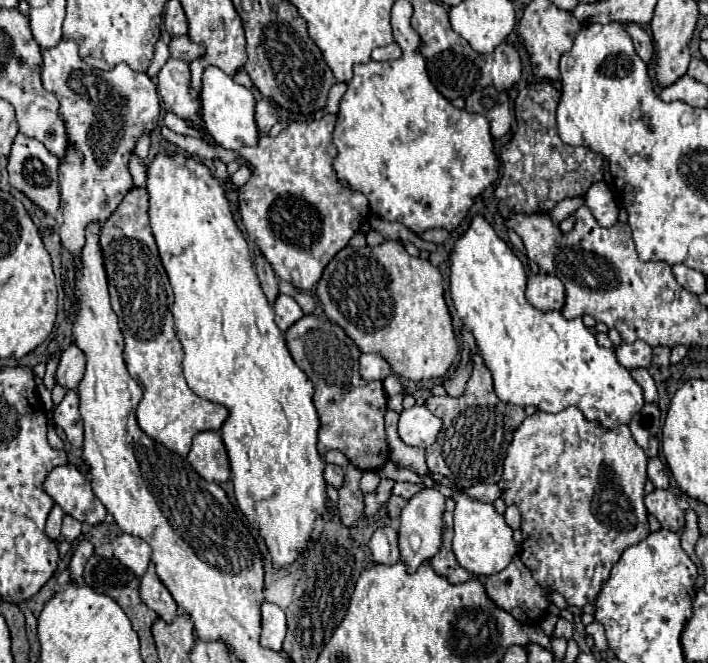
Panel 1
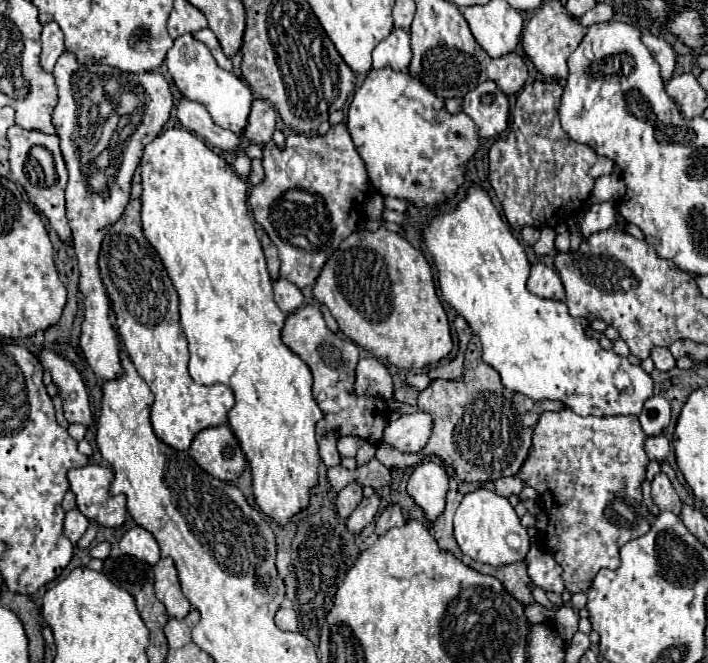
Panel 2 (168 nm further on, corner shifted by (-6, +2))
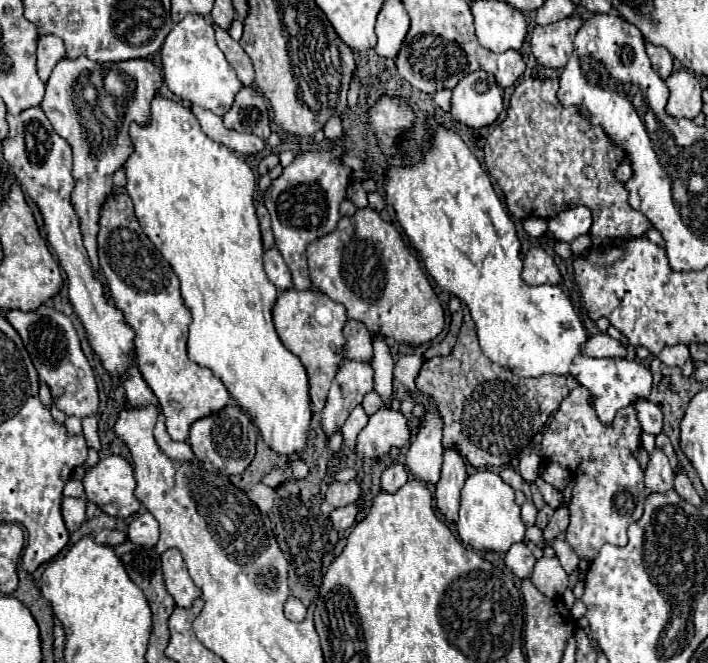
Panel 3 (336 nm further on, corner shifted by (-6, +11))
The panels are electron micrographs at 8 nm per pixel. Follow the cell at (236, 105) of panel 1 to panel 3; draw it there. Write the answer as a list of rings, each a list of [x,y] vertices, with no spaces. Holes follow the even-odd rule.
[[[187,14],[165,38],[163,48],[161,48],[161,62],[163,62],[163,78],[165,84],[169,86],[169,90],[179,96],[183,102],[187,104],[197,104],[201,108],[211,110],[217,116],[225,116],[231,110],[231,104],[235,102],[235,96],[239,92],[239,88],[243,88],[243,84],[239,82],[235,70],[229,66],[229,62],[225,60],[223,52],[217,48],[215,44],[215,34],[211,24],[205,22],[207,18],[199,16],[199,14]]]

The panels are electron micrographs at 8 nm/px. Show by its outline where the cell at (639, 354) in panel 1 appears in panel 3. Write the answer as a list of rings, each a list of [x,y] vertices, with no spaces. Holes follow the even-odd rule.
[[[675,344],[675,346],[665,346],[659,356],[657,356],[663,364],[667,366],[683,366],[689,358],[689,348],[685,344]]]

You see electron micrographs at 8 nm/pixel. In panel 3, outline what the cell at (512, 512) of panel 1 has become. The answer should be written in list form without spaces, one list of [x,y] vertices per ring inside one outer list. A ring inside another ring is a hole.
[[[537,478],[535,480],[535,484],[537,484],[537,488],[541,490],[541,494],[545,496],[545,500],[547,500],[547,504],[551,504],[551,506],[559,506],[559,498],[561,498],[561,494],[555,490],[555,488],[549,488],[547,484],[545,484],[545,480],[543,478]]]

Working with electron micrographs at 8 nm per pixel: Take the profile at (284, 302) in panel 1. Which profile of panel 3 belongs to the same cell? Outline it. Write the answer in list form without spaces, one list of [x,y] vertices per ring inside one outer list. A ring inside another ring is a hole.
[[[277,248],[265,250],[263,254],[263,262],[265,262],[265,272],[269,276],[269,280],[275,284],[275,288],[279,292],[291,290],[293,288],[293,280],[291,280],[291,272],[283,260],[283,256],[279,254]]]

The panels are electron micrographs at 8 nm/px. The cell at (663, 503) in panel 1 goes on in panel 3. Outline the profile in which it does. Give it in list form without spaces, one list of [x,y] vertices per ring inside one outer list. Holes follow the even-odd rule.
[[[657,448],[649,456],[649,466],[645,470],[645,486],[647,492],[671,492],[673,490],[675,474],[669,466],[667,456]]]

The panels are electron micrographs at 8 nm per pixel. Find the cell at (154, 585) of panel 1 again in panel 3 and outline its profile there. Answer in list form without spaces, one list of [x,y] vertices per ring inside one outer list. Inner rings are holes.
[[[171,548],[161,554],[163,564],[163,580],[167,586],[167,592],[175,598],[175,604],[181,608],[189,608],[195,598],[201,596],[201,590],[193,584],[187,574],[185,562],[181,558],[181,552],[177,548]]]

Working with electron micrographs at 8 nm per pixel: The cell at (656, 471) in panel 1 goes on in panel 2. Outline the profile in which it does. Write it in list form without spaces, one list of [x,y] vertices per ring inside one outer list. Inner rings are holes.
[[[665,433],[647,437],[647,441],[645,441],[645,453],[649,455],[649,459],[663,461],[663,459],[667,459],[669,451],[671,451],[671,449],[669,449],[669,439],[665,437]]]

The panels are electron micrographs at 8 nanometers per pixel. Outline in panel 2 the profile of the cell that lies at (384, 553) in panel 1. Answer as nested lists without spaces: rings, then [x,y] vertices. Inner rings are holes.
[[[391,503],[391,505],[387,505],[383,511],[381,511],[381,515],[379,515],[379,519],[377,519],[377,535],[379,533],[385,533],[387,529],[391,529],[391,527],[395,527],[395,525],[403,525],[403,515],[401,515],[401,507],[397,505],[397,503]]]

